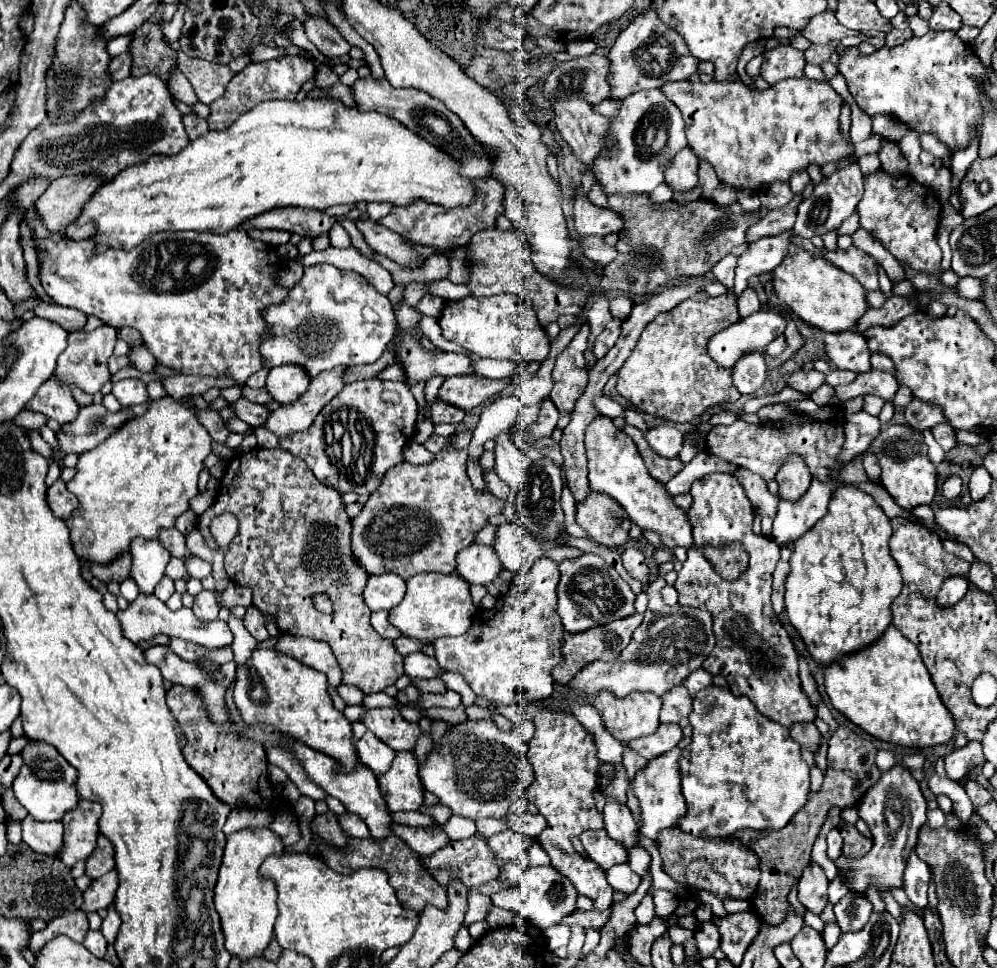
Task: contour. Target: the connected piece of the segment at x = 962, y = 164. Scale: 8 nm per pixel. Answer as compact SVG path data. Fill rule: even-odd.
M978 136L970 140L970 144L960 150L960 152L954 152L952 154L952 170L954 170L954 176L952 176L952 190L958 192L958 186L960 186L960 180L964 178L964 174L968 172L970 164L978 158Z

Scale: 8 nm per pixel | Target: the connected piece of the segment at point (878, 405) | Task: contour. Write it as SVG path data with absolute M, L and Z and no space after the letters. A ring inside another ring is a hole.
M868 394L868 396L864 396L864 406L862 406L862 410L868 412L870 416L878 416L884 404L886 404L886 402L884 402L880 396L872 396L872 394Z

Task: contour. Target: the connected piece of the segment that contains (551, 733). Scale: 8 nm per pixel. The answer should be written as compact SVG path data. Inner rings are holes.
M544 708L540 714L534 716L534 726L536 730L534 738L530 740L528 752L534 768L534 782L528 788L526 796L548 822L546 830L536 836L536 842L550 856L552 868L564 874L578 894L594 900L596 910L608 910L612 906L614 890L606 882L604 870L578 854L570 844L570 838L580 836L580 832L584 830L604 828L604 818L596 810L594 800L600 766L600 760L596 756L596 740L572 714L566 712L550 712L548 708Z

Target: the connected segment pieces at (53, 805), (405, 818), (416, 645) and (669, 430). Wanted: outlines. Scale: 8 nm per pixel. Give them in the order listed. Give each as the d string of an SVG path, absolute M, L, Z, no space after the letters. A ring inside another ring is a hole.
M28 740L28 744L20 750L24 764L20 774L14 778L12 790L16 800L28 810L28 814L40 822L62 820L64 812L76 808L78 792L76 792L76 770L66 762L66 758L52 746L42 740Z
M404 812L404 814L394 814L394 820L398 824L408 824L408 826L430 826L430 824L436 824L436 820L428 814L422 814L422 812Z
M400 636L400 638L398 638L398 640L394 640L392 644L394 644L396 652L398 652L398 654L402 654L402 656L408 656L408 654L414 654L414 652L418 652L418 650L422 648L420 640L408 640L406 636L404 636L404 638Z
M662 424L662 426L650 428L646 432L646 440L652 446L652 450L658 452L660 456L664 456L664 458L676 458L678 452L682 450L684 434L678 428L670 426L670 424Z

